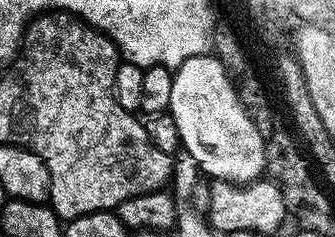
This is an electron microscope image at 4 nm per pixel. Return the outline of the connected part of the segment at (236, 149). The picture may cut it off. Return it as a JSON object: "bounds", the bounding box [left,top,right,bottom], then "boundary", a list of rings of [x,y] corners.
{"bounds":[168,55,266,186],"boundary":[[[216,55],[192,56],[173,72],[168,112],[175,118],[175,126],[179,126],[181,146],[191,152],[200,171],[206,177],[227,180],[230,184],[242,186],[262,179],[266,171],[264,139],[260,137],[259,130],[255,130],[255,122],[251,122],[251,118],[246,114],[233,81]]]}

